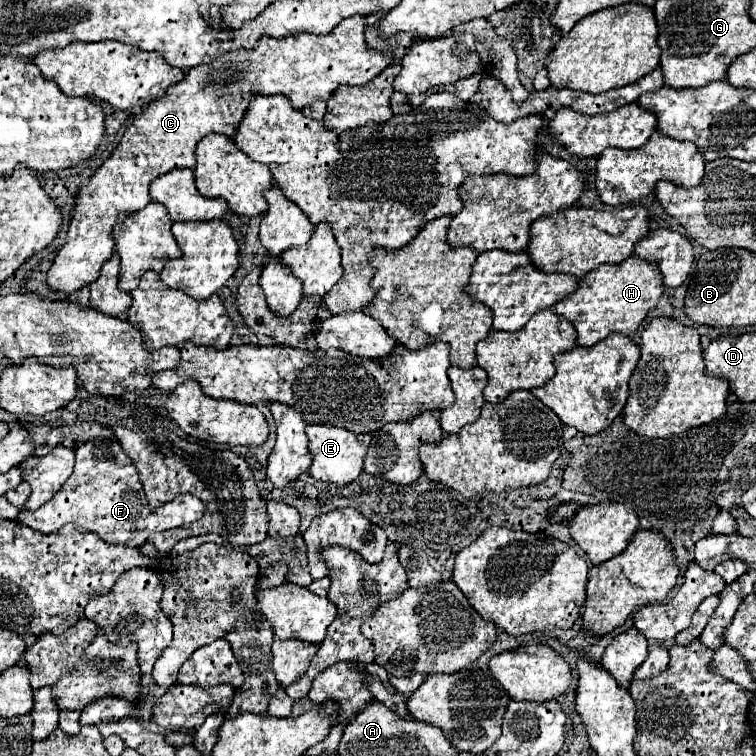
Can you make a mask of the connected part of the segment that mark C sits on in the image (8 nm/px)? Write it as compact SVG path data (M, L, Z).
M356 14L356 16L342 20L330 34L324 34L324 36L302 32L302 34L288 34L284 38L272 38L272 36L264 34L258 40L256 48L252 48L252 50L238 48L234 52L228 52L224 56L214 58L212 62L194 66L182 82L172 84L162 98L150 102L142 110L142 114L134 116L132 124L124 132L118 148L110 154L110 158L96 170L96 174L90 178L90 182L80 188L80 192L76 196L76 208L72 214L72 222L70 222L70 228L66 234L66 242L58 250L54 262L48 270L50 290L60 292L64 296L70 296L76 290L90 286L92 280L100 276L102 264L114 252L112 226L116 222L116 216L120 212L144 208L152 200L148 188L150 188L152 180L156 180L158 176L162 176L170 170L176 170L176 168L194 168L196 144L206 134L224 134L224 136L232 138L244 112L246 112L246 106L248 106L252 94L266 94L266 96L284 94L292 102L294 108L302 110L304 106L308 106L316 98L328 100L328 96L334 94L334 90L342 84L360 86L360 84L366 84L368 80L376 78L386 66L392 64L392 56L390 56L390 52L378 52L378 50L370 48L364 42L364 30L366 30L364 16Z

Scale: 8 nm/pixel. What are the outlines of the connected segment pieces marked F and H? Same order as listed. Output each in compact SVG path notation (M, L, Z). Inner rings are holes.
M88 440L76 448L74 472L56 492L56 496L34 512L20 512L18 520L44 534L60 530L64 524L78 524L80 528L98 534L106 542L142 546L154 532L200 520L204 510L206 508L202 506L202 500L182 494L150 512L138 470L134 468L132 458L124 452L122 444L118 440Z
M630 256L620 264L606 264L588 272L580 280L578 290L574 294L556 302L554 312L574 324L580 346L594 346L610 332L620 332L624 336L634 334L644 322L646 314L656 306L660 296L662 276L658 264L642 260L638 256Z

